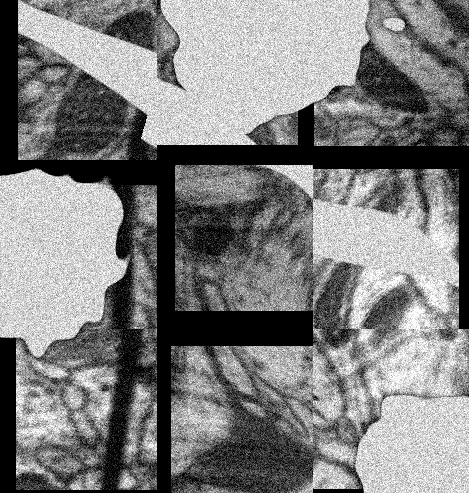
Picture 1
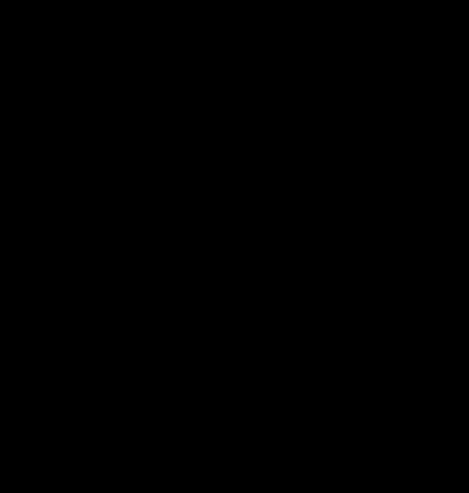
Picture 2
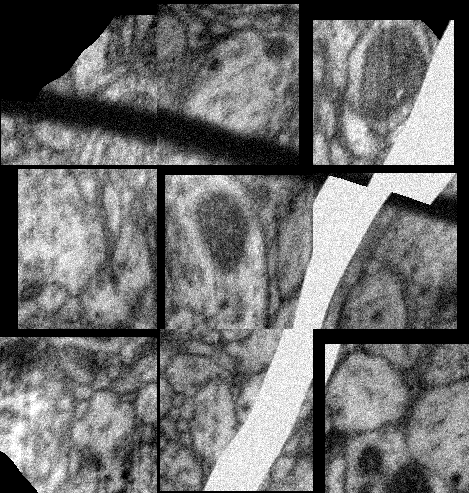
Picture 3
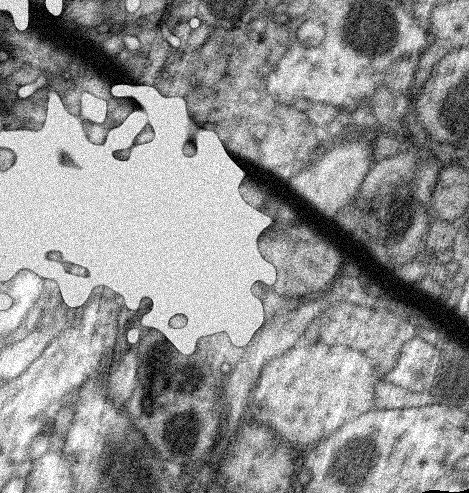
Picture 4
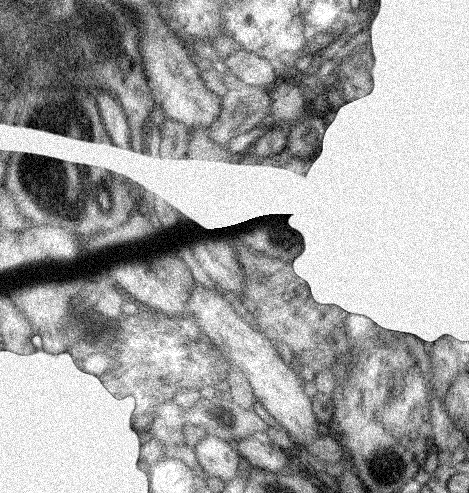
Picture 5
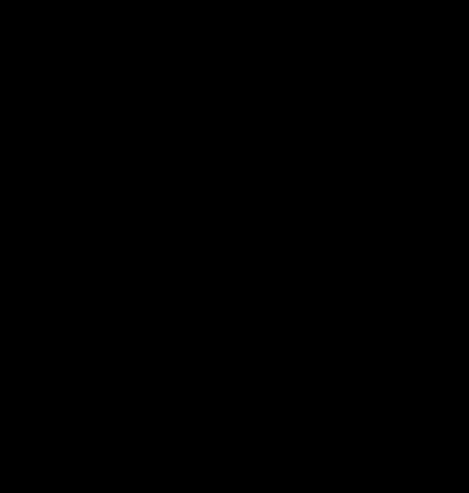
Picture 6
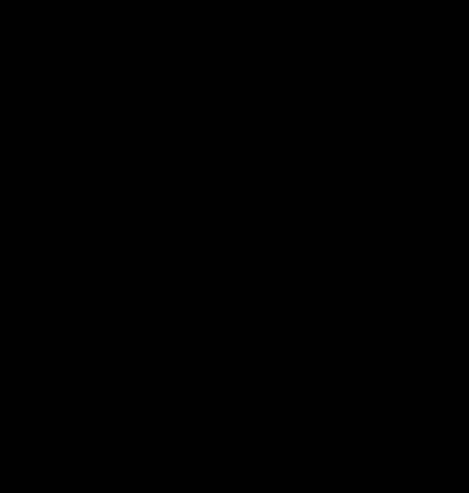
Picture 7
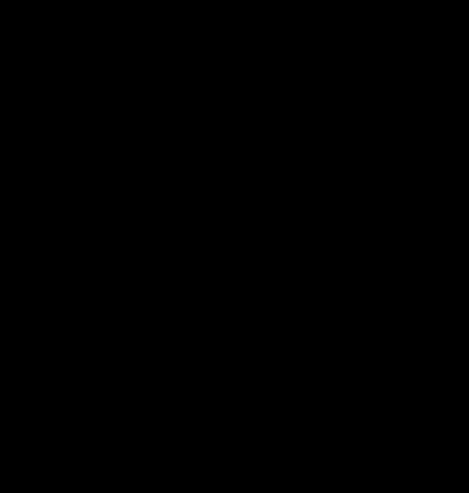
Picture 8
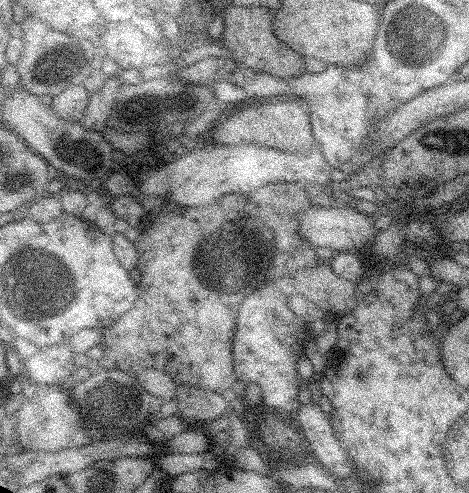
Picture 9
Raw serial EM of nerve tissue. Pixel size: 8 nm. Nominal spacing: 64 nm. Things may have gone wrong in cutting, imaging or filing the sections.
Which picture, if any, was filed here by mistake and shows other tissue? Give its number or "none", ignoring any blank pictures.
1

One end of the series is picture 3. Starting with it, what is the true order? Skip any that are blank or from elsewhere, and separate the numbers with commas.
3, 5, 4, 9

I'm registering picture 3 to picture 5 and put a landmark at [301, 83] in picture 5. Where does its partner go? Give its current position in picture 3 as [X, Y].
[136, 362]

